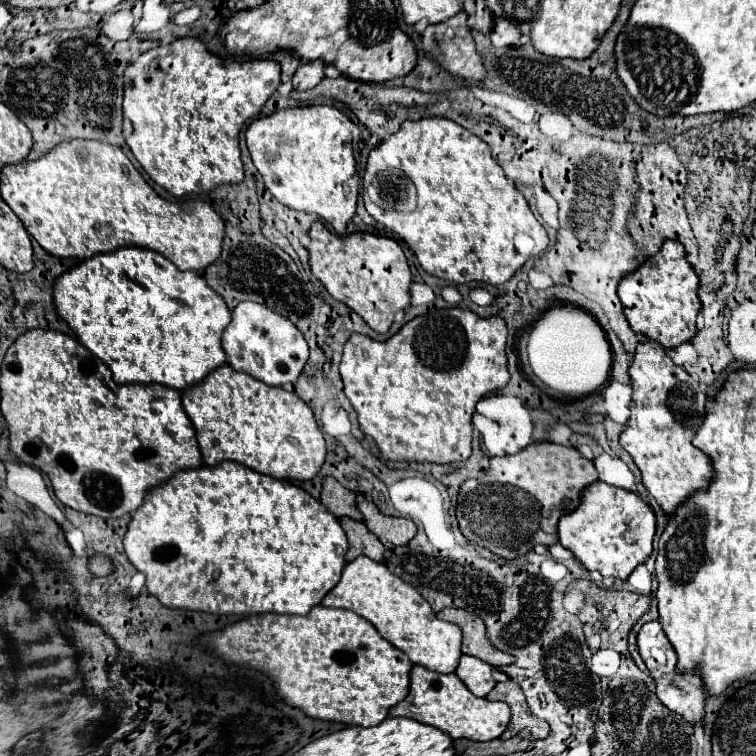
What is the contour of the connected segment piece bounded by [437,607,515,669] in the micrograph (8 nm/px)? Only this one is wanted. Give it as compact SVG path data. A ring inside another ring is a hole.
M447 607L447 609L439 611L437 617L441 621L455 623L463 631L463 653L465 655L483 659L485 663L489 663L497 669L505 667L505 665L511 665L515 661L513 655L501 653L499 649L495 649L491 645L491 641L487 639L485 623L481 621L481 617L477 617L477 615L473 615L465 609L455 609L455 607Z

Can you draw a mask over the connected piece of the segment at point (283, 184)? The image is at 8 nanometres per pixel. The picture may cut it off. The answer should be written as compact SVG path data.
M313 105L281 109L269 117L255 119L245 135L251 161L273 197L289 209L319 215L337 235L343 235L355 215L361 185L355 151L357 125L331 105Z

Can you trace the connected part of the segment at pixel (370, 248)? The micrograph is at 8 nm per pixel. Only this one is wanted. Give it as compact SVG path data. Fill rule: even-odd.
M321 221L313 223L309 231L309 265L311 273L325 285L325 289L357 315L377 333L387 333L393 315L409 305L411 271L403 249L389 237L369 231L357 231L347 237L337 237Z

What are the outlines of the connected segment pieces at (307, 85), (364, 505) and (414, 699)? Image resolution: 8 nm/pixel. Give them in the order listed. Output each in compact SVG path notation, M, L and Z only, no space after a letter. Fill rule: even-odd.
M311 61L311 63L303 63L297 73L293 75L293 87L297 91L307 91L307 89L313 89L323 77L325 69L325 63L323 61Z
M365 497L357 499L357 509L363 513L363 523L389 549L399 547L399 545L407 545L417 533L417 525L411 519L383 515L377 509L377 505Z
M415 665L411 671L411 687L405 701L395 705L389 711L391 717L407 717L419 723L437 727L453 739L471 739L471 741L491 741L501 737L511 719L511 709L505 703L479 699L475 697L455 673L437 675L425 667Z

